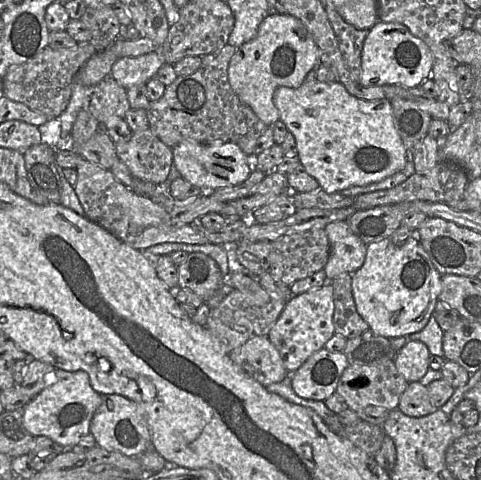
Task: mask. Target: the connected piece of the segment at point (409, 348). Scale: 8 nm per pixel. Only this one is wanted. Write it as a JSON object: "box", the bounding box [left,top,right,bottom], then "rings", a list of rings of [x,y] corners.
{"box":[394,340,431,383],"rings":[[[419,340],[408,341],[394,359],[398,371],[410,383],[420,381],[429,367],[431,353],[427,345]]]}

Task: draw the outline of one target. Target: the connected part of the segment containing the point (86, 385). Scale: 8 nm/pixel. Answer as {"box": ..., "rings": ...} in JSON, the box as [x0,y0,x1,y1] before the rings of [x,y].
{"box":[22,368,102,451],"rings":[[[55,368],[47,385],[22,409],[23,425],[34,437],[47,436],[66,448],[64,451],[72,451],[72,447],[77,444],[83,436],[90,433],[91,420],[101,400],[102,394],[92,387],[89,375],[85,371]]]}

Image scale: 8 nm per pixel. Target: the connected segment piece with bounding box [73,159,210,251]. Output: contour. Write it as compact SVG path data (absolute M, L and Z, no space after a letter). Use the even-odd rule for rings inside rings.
M81 159L76 167L77 183L73 187L85 216L115 235L123 242L140 251L166 242L185 244L207 244L209 240L195 224L173 226L168 209L149 197L141 196L119 182L110 170L89 160Z

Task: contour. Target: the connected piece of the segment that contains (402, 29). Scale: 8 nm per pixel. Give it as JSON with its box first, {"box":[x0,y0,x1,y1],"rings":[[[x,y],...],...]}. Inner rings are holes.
{"box":[359,21,433,88],"rings":[[[378,21],[368,31],[363,43],[359,84],[363,87],[400,85],[414,88],[420,86],[424,80],[431,77],[432,68],[433,56],[425,42],[414,36],[403,24]]]}

